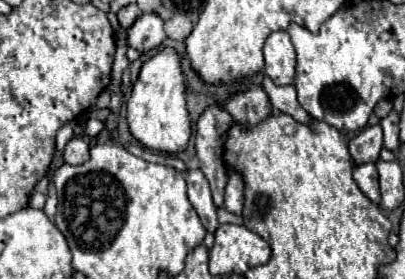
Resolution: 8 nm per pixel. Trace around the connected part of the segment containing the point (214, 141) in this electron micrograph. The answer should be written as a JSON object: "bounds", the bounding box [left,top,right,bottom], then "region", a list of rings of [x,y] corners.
{"bounds":[197,105,233,207],"region":[[[223,105],[207,107],[197,121],[197,157],[201,161],[201,171],[209,181],[213,201],[217,207],[223,205],[223,189],[227,183],[227,167],[221,159],[223,143],[227,137],[227,129],[231,127],[233,117]]]}

